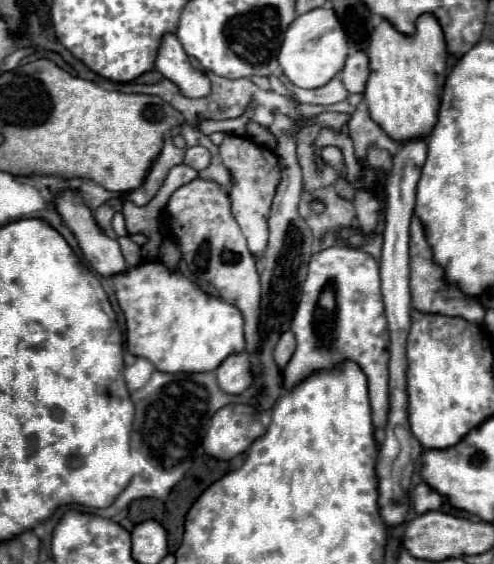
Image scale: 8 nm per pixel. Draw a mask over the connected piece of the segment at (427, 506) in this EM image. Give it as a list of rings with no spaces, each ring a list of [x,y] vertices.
[[[419,483],[415,489],[413,489],[413,509],[421,515],[421,513],[427,513],[427,511],[437,511],[443,503],[443,497],[433,489],[429,487],[427,483]]]

